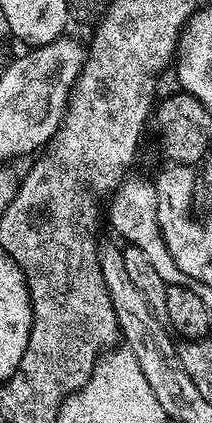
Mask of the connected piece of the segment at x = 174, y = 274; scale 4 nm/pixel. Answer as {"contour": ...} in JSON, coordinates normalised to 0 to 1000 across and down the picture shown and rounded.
{"contour":[[[599,411],[571,437],[514,463],[519,537],[580,565],[571,567],[580,577],[660,589],[698,605],[698,617],[736,634],[736,645],[755,645],[755,655],[774,655],[783,671],[892,671],[901,662],[887,645],[868,645],[849,636],[849,626],[830,626],[764,558],[745,520],[745,444],[712,426],[703,433],[679,416],[632,411]]]}

